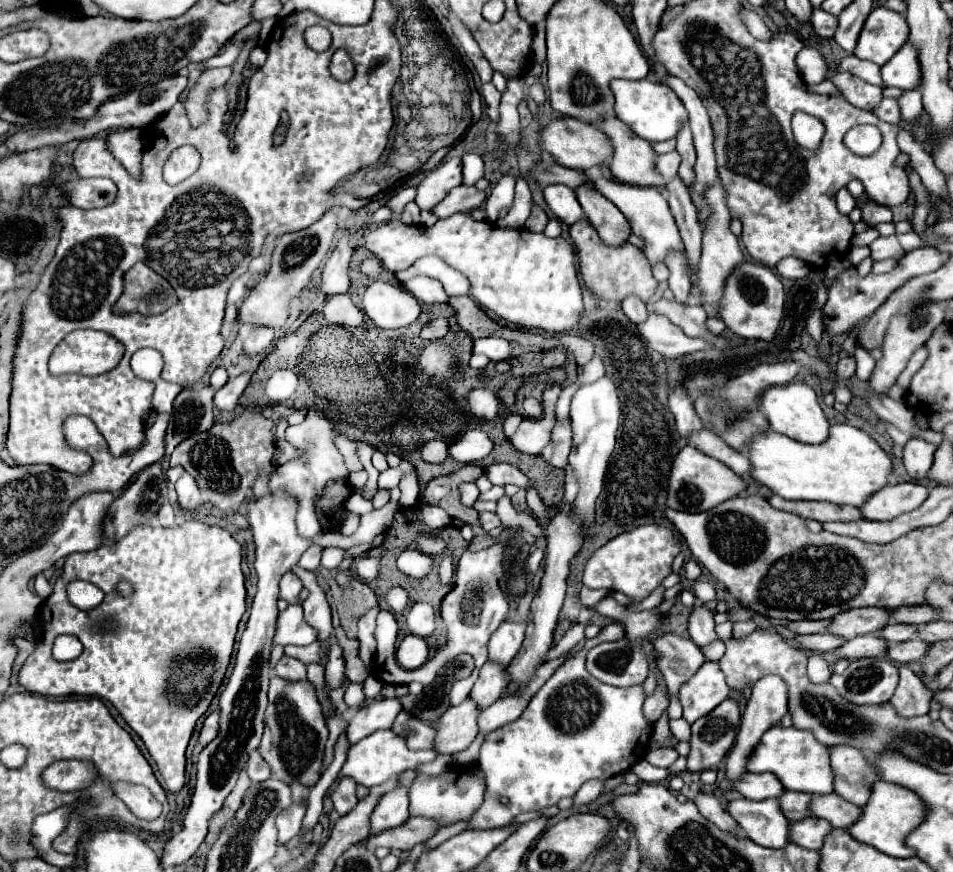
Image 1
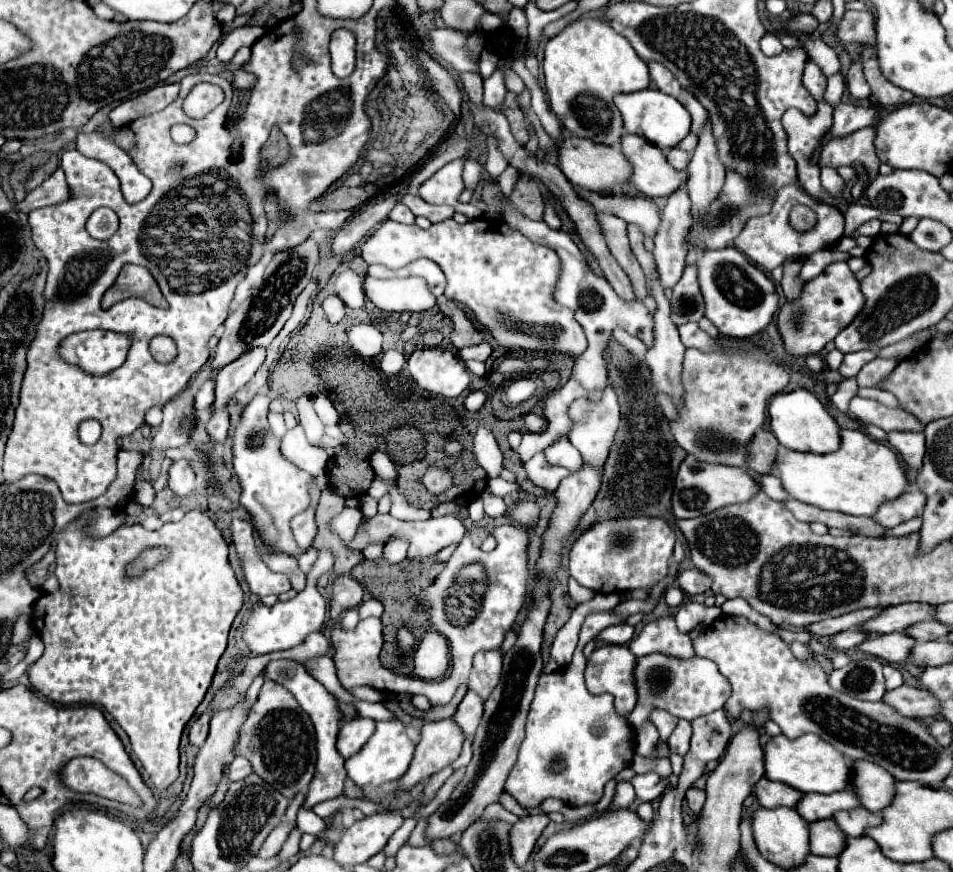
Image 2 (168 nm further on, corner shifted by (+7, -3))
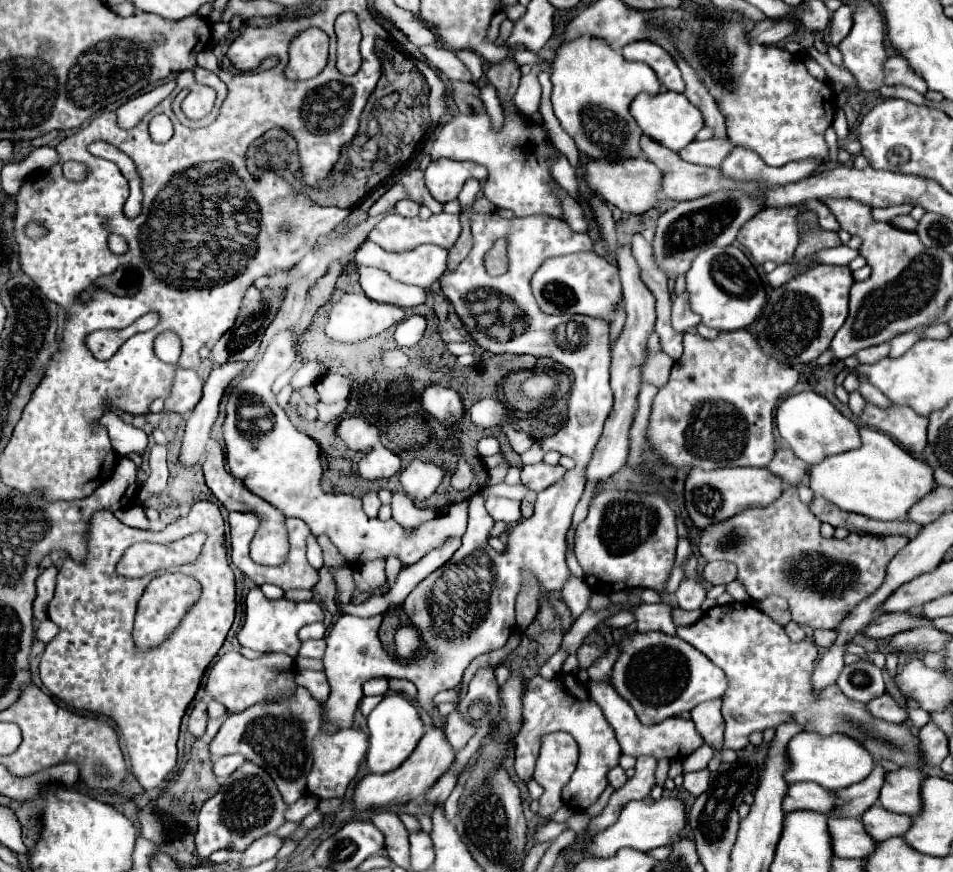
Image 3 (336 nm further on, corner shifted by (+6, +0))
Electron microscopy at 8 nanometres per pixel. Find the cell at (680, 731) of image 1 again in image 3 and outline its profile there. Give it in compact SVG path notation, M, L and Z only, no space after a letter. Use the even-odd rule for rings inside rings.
M609 677L605 681L597 681L597 685L593 685L593 681L589 681L589 695L591 699L603 709L603 715L605 719L609 721L609 725L613 727L615 735L617 735L617 741L621 745L621 751L625 755L631 755L631 757L639 757L639 755L655 755L657 759L661 757L669 757L669 759L685 759L687 755L691 755L697 747L703 745L703 739L701 735L695 731L695 725L693 721L687 721L687 719L681 719L681 717L673 717L673 719L667 719L665 723L659 723L659 725L653 725L653 727L645 727L635 711L631 709L631 705L613 689Z

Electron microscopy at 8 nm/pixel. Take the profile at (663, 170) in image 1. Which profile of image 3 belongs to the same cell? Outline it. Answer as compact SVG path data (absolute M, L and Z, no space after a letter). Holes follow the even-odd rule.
M709 139L709 141L691 141L687 147L679 151L679 157L687 163L707 165L707 167L719 167L723 157L733 149L731 141L721 139Z

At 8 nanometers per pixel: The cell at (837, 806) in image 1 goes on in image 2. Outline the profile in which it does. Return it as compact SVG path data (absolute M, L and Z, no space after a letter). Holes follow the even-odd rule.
M858 808L852 812L838 812L834 816L834 820L838 822L838 826L844 830L846 836L864 836L868 828L882 824L882 816L874 814L866 808Z

